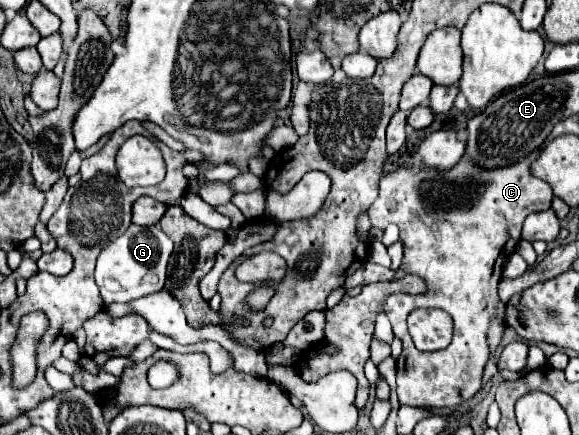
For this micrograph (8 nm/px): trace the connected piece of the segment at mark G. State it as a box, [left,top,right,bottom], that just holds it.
[96,224,174,304]

